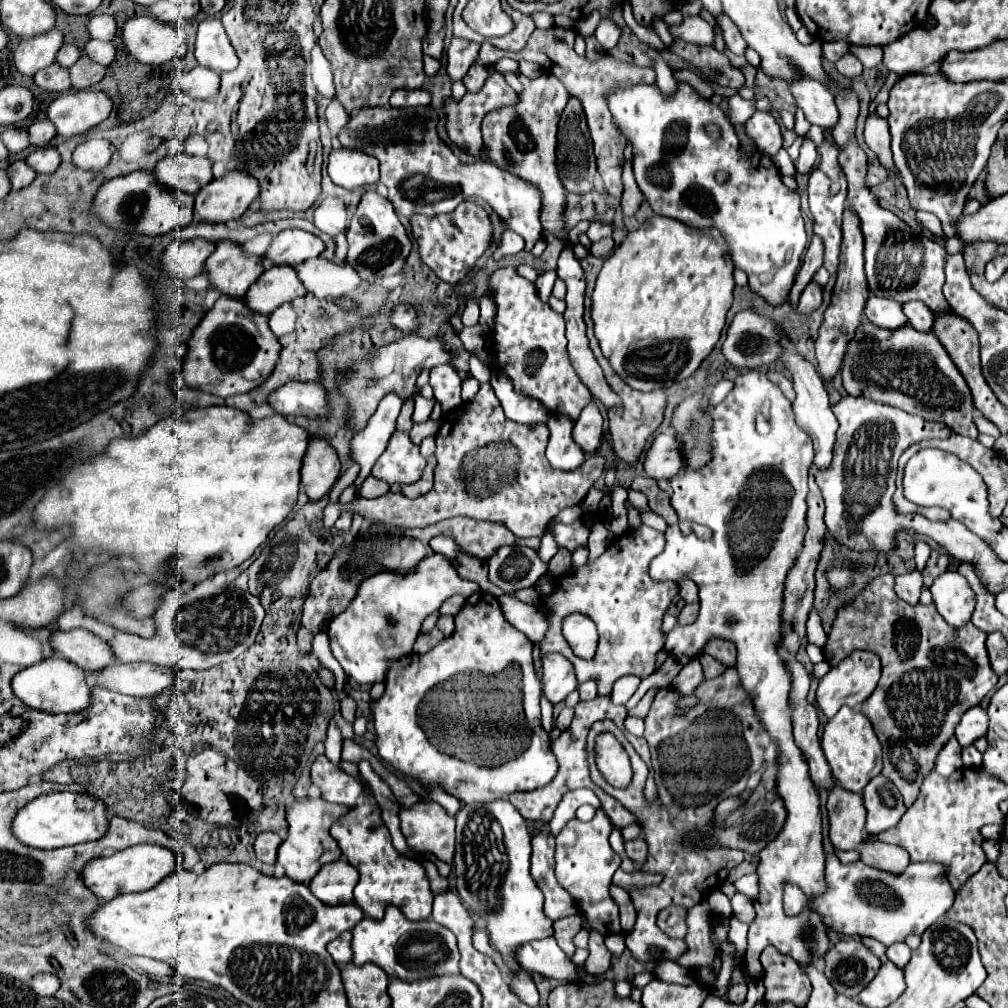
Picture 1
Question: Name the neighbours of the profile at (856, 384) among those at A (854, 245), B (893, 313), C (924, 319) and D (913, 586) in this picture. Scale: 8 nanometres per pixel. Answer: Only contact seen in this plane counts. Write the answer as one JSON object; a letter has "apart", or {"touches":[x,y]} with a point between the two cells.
{"A":{"touches":[849,344]},"B":{"touches":[884,328]},"C":{"touches":[919,331]},"D":"apart"}

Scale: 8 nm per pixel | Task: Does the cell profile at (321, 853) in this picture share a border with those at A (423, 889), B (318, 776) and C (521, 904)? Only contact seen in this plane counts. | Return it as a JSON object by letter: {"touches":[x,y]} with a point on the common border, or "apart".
{"A":{"touches":[333,837]},"B":{"touches":[332,802]},"C":"apart"}

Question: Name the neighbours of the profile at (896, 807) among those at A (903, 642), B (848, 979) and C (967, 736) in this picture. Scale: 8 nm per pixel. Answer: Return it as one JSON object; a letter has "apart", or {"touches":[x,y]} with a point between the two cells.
{"A":{"touches":[896,788]},"B":"apart","C":"apart"}

